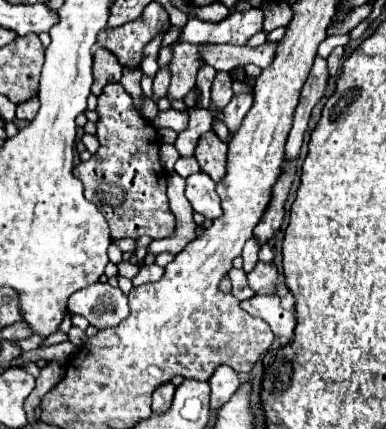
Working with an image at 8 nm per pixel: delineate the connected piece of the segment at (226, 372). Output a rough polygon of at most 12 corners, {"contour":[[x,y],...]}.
{"contour":[[219,366],[209,380],[211,410],[219,410],[239,388],[239,374]]}

